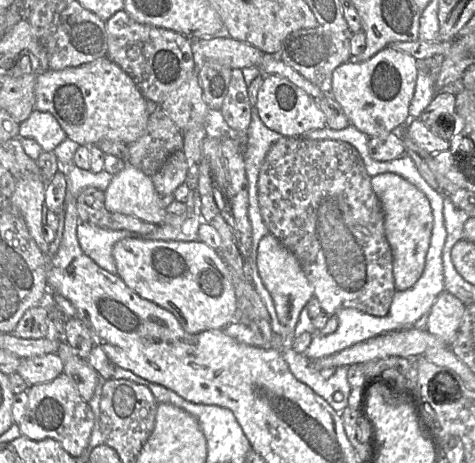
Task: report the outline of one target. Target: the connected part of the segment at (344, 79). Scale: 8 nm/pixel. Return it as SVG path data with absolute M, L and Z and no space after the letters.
M386 47L364 62L349 60L337 67L332 74L330 94L343 109L350 125L370 138L386 136L398 132L409 122L409 105L416 80L416 59Z

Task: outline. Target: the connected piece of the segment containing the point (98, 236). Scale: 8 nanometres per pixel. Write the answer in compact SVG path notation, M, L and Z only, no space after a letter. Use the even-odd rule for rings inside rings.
M80 222L77 226L77 238L82 251L99 267L112 273L117 273L117 267L112 255L114 245L124 238L138 238L145 234L133 233L127 230L108 230Z

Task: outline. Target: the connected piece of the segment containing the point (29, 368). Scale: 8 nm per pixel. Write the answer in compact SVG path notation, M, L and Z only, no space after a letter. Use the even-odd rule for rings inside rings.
M46 354L37 357L21 358L16 371L29 386L47 383L63 373L63 363L60 357Z

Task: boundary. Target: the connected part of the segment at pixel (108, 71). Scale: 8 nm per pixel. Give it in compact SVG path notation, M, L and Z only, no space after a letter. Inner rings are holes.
M107 56L78 67L68 67L58 71L49 69L37 77L34 94L34 110L51 113L67 134L67 138L80 146L91 147L104 139L125 144L133 143L144 133L150 115L147 110L147 99L136 83Z

